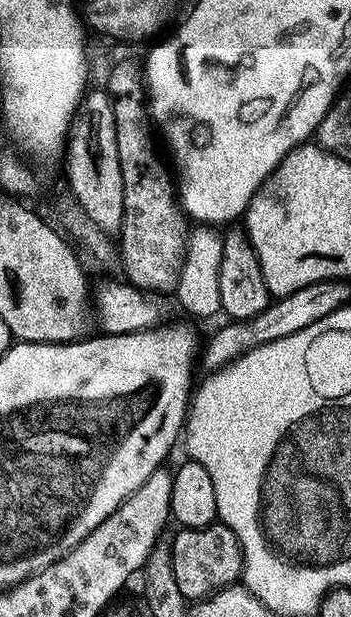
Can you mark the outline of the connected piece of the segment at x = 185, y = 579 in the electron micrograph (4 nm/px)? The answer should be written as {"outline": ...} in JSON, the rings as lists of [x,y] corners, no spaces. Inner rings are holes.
{"outline":[[[223,524],[203,528],[184,528],[176,531],[173,544],[168,547],[174,568],[175,584],[186,600],[200,600],[218,594],[226,586],[234,585],[232,574],[239,570],[239,547],[233,531]]]}

